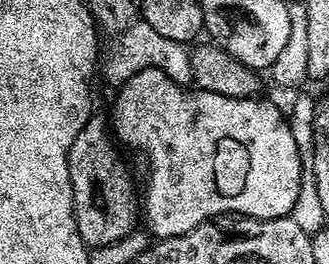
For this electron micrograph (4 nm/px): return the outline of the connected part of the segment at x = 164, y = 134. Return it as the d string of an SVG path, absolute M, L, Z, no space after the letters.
M153 67L137 72L117 92L115 111L110 118L113 134L120 143L123 141L147 153L151 175L147 178L147 195L141 198L141 218L147 221L146 229L156 239L181 236L220 216L285 218L290 215L302 180L302 158L284 111L279 111L273 103L266 102L263 96L217 96L217 92L175 83L165 72Z

